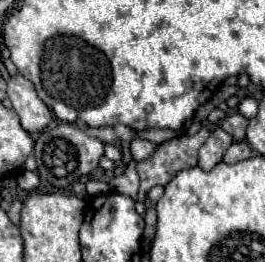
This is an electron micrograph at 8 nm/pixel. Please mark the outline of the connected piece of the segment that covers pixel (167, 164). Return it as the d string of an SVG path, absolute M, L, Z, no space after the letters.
M201 126L197 134L193 136L183 134L179 138L167 140L161 146L157 146L151 158L137 162L137 174L141 178L137 200L145 202L145 196L153 186L157 184L165 186L169 180L177 176L177 172L197 166L197 152L207 138L209 138L209 128Z

